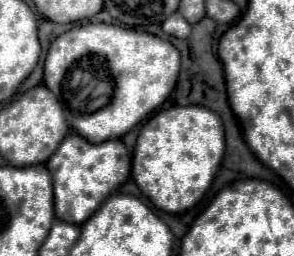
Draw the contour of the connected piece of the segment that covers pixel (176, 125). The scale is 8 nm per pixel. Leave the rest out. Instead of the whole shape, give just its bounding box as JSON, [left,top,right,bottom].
[133,106,225,214]

